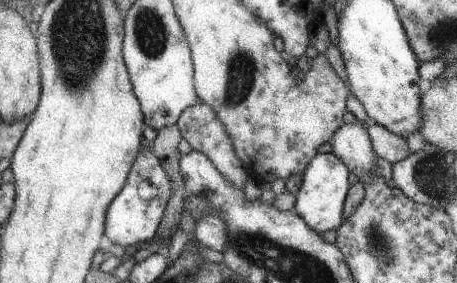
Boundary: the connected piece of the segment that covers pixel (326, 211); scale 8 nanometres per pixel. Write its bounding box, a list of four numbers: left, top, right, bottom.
[293,153,350,234]

